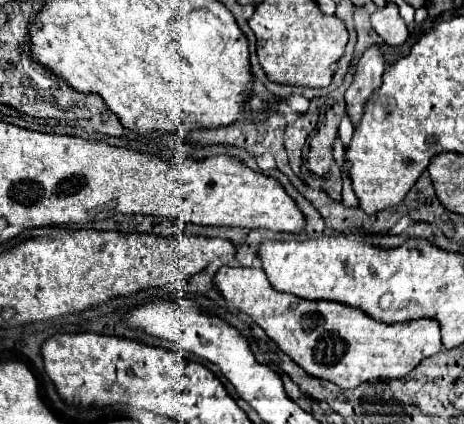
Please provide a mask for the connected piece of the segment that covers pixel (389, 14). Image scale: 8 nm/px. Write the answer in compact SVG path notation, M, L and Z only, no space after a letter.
M387 5L383 9L377 9L371 15L371 25L375 29L375 33L387 43L387 45L401 45L407 39L407 25L405 21L399 17L399 11L395 5Z

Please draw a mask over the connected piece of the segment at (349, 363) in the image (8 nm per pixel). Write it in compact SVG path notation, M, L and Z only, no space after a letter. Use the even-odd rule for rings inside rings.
M221 267L213 277L213 285L227 303L249 315L299 367L341 389L355 389L367 381L403 379L419 361L443 349L439 327L431 319L385 327L385 323L373 323L361 311L341 307L341 303L303 301L273 291L261 267Z

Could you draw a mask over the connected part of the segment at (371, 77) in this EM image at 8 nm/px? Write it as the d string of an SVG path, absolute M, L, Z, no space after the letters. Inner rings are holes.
M371 45L369 49L365 49L363 57L357 63L355 79L345 93L347 115L353 123L353 127L357 127L357 123L361 121L363 109L369 103L371 95L381 87L383 69L385 69L385 59L381 59L381 47Z

